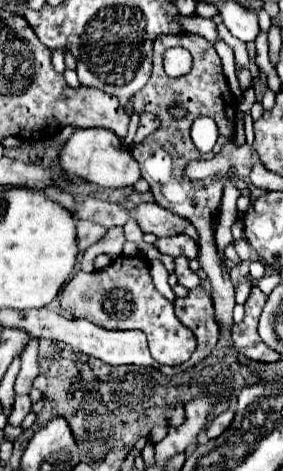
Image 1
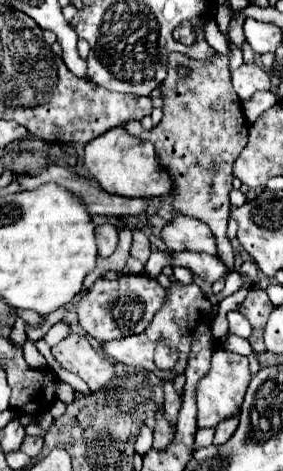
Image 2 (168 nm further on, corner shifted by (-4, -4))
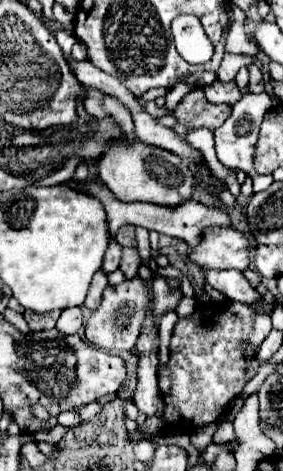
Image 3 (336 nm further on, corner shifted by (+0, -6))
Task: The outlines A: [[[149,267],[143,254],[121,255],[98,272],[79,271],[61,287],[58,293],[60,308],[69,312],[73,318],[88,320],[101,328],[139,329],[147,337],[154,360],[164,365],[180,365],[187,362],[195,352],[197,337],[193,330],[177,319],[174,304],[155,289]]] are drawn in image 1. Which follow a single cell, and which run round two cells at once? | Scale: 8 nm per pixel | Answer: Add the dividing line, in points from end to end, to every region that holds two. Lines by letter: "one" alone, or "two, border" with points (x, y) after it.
A: one

